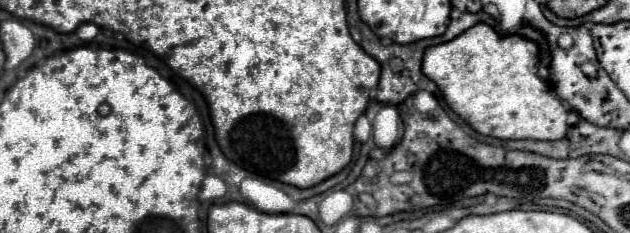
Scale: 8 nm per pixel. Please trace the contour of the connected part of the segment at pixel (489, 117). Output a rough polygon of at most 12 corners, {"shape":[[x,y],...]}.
{"shape":[[477,23],[423,73],[477,133],[557,141],[539,45]]}

